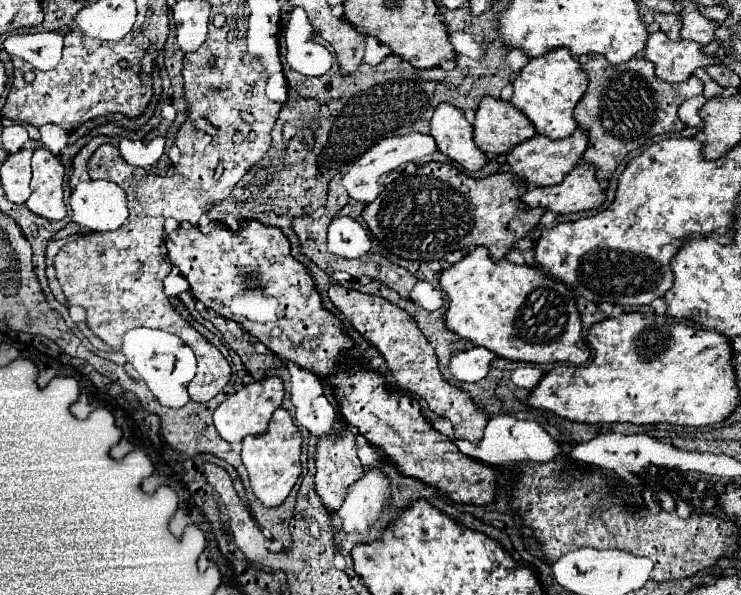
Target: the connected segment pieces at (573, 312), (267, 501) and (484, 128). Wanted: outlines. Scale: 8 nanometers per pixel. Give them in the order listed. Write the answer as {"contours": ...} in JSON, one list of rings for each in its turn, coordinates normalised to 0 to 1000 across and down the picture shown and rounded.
{"contours":[[[[645,413],[632,424],[621,440],[596,454],[594,484],[605,497],[602,518],[602,551],[615,558],[621,568],[634,571],[642,582],[653,582],[661,592],[696,605],[696,608],[769,608],[788,612],[796,598],[794,578],[785,571],[785,538],[775,508],[769,484],[742,464],[734,464],[723,450],[699,447],[686,437],[664,440],[656,417]]],[[[375,686],[367,696],[362,723],[356,729],[332,733],[327,739],[327,776],[337,800],[337,817],[345,837],[356,850],[378,850],[399,813],[408,787],[405,787],[405,746],[408,733],[402,716],[394,709],[389,689]]],[[[650,165],[640,202],[640,242],[650,255],[680,259],[721,225],[718,205],[688,171]]]]}

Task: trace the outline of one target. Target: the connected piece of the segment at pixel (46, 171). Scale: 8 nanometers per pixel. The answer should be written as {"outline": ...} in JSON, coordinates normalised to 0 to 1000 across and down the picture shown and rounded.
{"outline":[[[62,249],[46,252],[43,262],[43,326],[35,346],[57,366],[84,370],[89,363],[86,346],[86,279],[78,262]]]}

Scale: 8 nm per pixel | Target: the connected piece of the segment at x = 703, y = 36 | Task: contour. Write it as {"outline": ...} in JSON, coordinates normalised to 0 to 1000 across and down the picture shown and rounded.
{"outline":[[[923,13],[920,40],[923,40],[923,47],[920,47],[920,54],[923,54],[920,64],[923,67],[937,67],[937,71],[950,77],[950,74],[955,74],[955,71],[961,71],[966,64],[961,34],[945,27],[937,13]]]}

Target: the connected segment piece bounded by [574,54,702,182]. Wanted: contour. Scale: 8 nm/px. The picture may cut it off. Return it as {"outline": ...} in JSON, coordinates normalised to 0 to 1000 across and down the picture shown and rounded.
{"outline":[[[794,91],[785,101],[785,118],[794,124],[794,151],[775,182],[775,202],[794,222],[794,249],[785,259],[785,269],[804,279],[804,299],[810,306],[826,296],[848,255],[869,245],[880,229],[918,222],[923,208],[912,195],[915,178],[923,168],[947,158],[947,138],[939,128],[915,141],[896,138],[883,124],[883,108],[869,97],[829,111],[815,94]]]}

